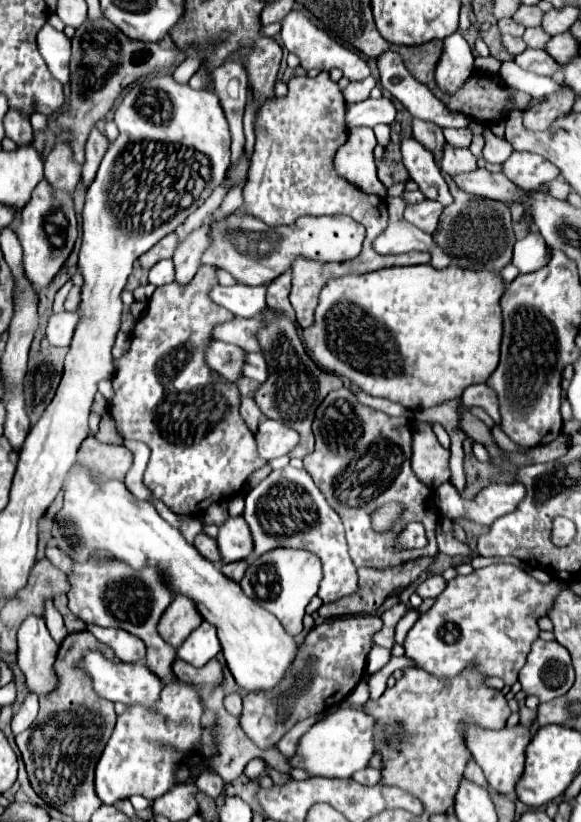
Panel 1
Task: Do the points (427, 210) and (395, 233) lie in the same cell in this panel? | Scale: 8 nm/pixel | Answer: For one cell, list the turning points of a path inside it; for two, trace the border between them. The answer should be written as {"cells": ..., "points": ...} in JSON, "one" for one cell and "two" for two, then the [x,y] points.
{"cells":"two","points":[[409,204],[403,214],[405,220],[409,221],[414,227],[421,229],[424,233],[433,235]]}

